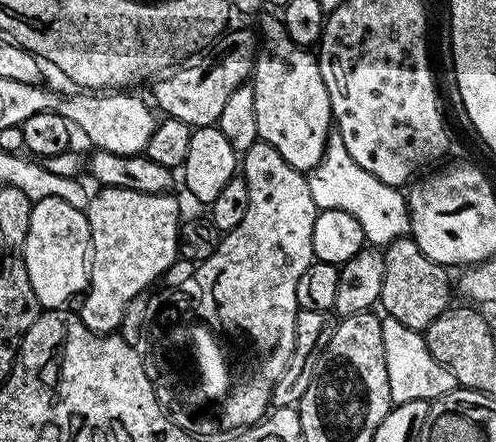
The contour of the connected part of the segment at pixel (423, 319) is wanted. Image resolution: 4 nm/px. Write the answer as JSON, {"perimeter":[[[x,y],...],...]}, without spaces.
{"perimeter":[[[411,235],[398,238],[393,244],[387,245],[383,249],[383,254],[386,274],[382,274],[382,294],[379,307],[385,308],[383,311],[387,315],[398,318],[398,322],[402,322],[402,326],[410,326],[417,330],[428,328],[430,322],[434,322],[434,318],[438,318],[438,314],[442,314],[453,303],[452,288],[454,292],[454,284],[453,281],[452,284],[448,281],[449,269],[443,264],[435,264],[433,260],[426,258],[426,254],[422,254],[422,250],[416,245]]]}

